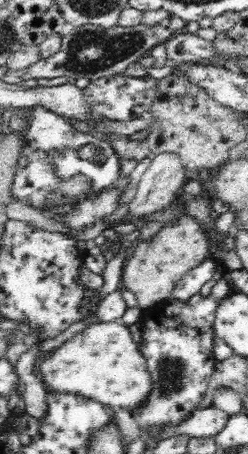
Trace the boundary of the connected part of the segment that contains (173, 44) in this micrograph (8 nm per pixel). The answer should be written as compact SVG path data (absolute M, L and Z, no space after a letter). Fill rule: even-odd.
M176 33L163 43L167 53L165 65L162 68L149 68L149 70L145 68L147 74L156 81L168 76L185 62L209 57L213 53L211 41L202 39L197 33Z

